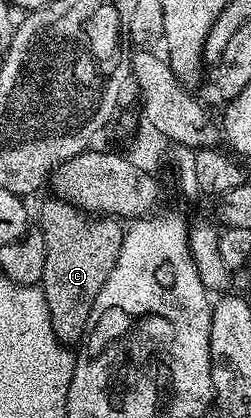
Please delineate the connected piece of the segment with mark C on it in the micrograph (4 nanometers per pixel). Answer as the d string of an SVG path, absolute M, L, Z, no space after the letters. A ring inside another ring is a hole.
M49 199L42 204L40 231L44 234L46 257L40 286L48 302L56 338L63 346L74 346L85 337L96 294L100 294L104 282L108 282L108 274L112 274L112 266L116 266L116 258L120 258L124 228L117 219L99 218L67 200Z

